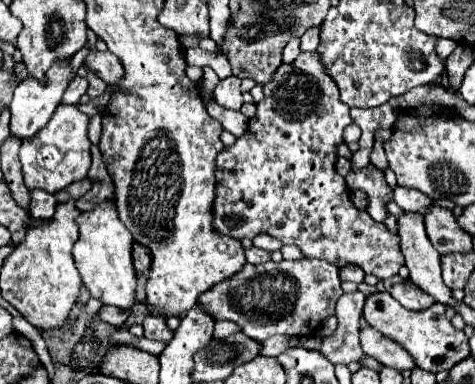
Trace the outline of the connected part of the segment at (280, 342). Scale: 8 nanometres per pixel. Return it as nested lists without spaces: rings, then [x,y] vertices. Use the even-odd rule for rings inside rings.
[[[274,335],[270,339],[264,341],[264,351],[262,355],[268,355],[268,357],[278,357],[280,353],[284,353],[286,349],[294,347],[298,343],[298,337],[288,337],[288,335]]]

